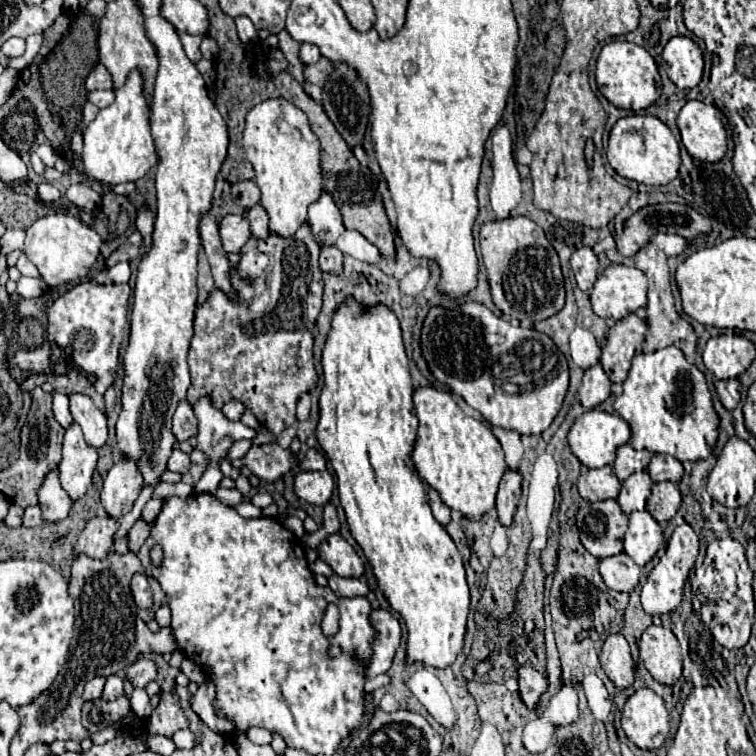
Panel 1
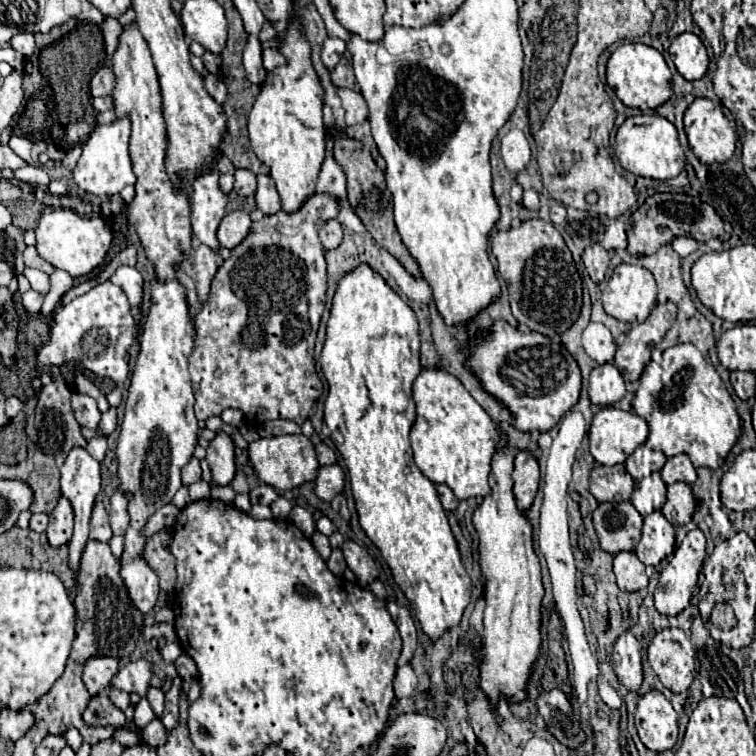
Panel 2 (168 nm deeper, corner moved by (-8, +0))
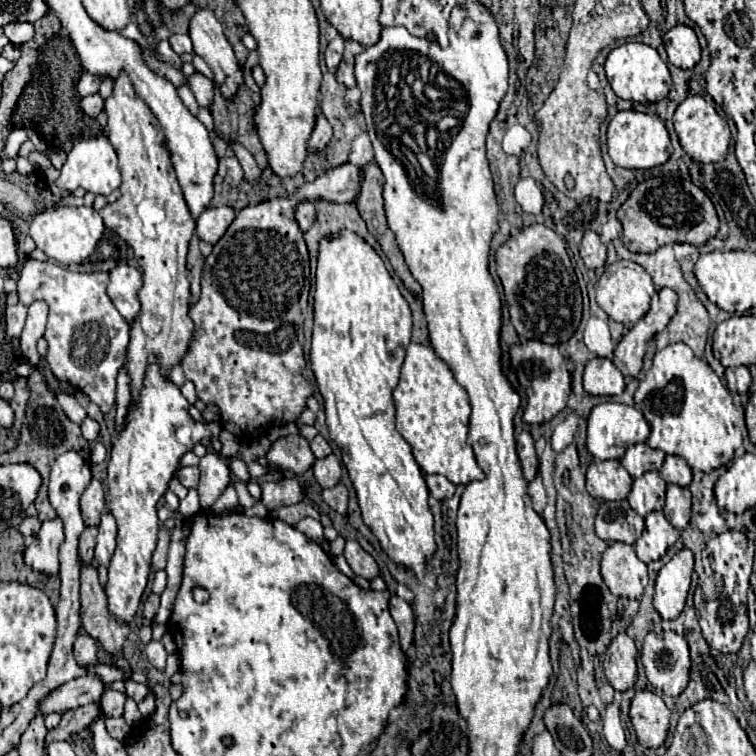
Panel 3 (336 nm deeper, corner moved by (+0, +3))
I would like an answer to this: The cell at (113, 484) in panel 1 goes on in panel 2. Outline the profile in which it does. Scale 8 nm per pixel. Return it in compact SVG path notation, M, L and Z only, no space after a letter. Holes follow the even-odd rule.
M116 491L110 499L110 527L114 535L124 535L126 527L130 523L128 517L128 495L122 495L122 491Z

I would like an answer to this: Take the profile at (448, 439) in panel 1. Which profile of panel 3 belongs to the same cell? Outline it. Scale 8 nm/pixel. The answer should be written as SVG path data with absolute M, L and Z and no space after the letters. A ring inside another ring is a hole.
M410 344L400 370L400 382L394 390L396 430L410 444L412 454L424 474L442 474L452 484L468 484L484 480L484 472L476 464L472 446L468 444L470 398L456 382L452 370L434 354L430 346Z

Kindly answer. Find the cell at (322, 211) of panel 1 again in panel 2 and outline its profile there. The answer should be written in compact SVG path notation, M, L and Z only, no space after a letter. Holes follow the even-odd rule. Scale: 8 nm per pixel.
M326 149L326 157L324 157L322 167L320 167L316 191L330 193L340 201L346 199L346 177L344 177L344 171L340 169L340 165L334 161L330 149Z

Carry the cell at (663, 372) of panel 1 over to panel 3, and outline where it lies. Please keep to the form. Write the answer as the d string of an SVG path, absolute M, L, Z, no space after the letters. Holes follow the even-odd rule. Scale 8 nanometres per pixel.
M670 344L656 352L650 370L640 378L634 404L650 424L646 444L682 456L694 470L710 472L726 464L742 446L742 432L734 424L736 408L728 388L704 360L694 356L688 344Z

